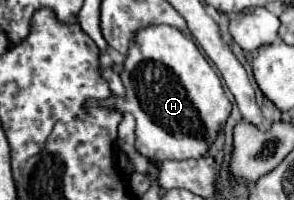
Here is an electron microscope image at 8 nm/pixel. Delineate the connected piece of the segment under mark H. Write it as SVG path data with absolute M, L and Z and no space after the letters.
M167 24L141 28L129 44L119 76L125 96L113 94L107 100L87 100L87 106L133 114L135 148L153 162L207 156L209 146L231 112L231 102L215 68L201 54L193 38Z

